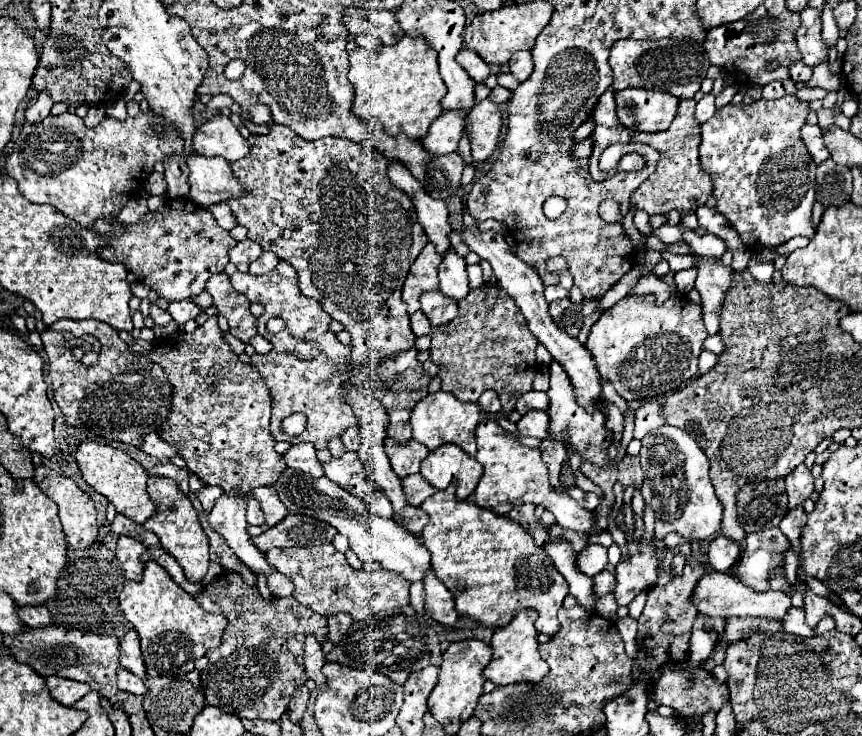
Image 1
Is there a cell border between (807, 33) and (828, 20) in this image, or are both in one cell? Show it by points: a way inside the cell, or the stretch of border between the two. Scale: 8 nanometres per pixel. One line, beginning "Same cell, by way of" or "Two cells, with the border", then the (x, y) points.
Two cells, with the border (821, 11), (821, 35), (824, 39), (824, 42), (826, 42), (826, 46), (828, 47)

